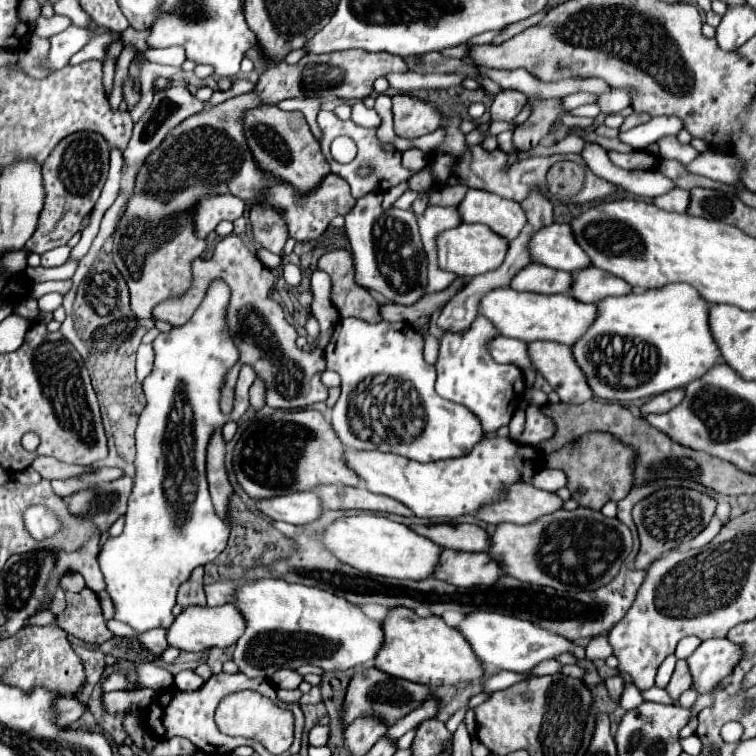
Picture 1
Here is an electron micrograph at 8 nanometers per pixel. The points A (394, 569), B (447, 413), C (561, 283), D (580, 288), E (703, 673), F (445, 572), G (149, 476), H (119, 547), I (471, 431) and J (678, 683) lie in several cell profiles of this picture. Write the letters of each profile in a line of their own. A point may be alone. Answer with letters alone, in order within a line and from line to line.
A
B I
C
D
E
F
G H
J

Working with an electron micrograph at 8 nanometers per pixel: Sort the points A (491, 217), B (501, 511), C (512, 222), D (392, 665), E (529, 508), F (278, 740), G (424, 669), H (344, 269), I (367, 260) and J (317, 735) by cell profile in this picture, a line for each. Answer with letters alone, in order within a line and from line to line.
A C
B E
D G
F
H
I
J

